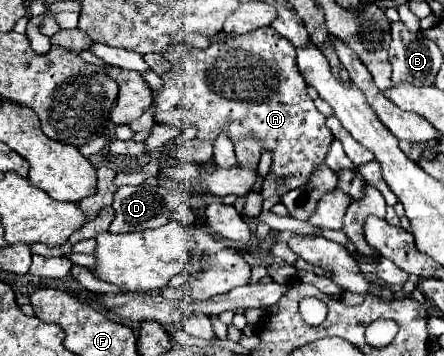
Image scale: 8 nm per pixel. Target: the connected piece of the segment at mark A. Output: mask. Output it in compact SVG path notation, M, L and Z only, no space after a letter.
M262 27L262 29L250 31L248 35L228 35L222 31L212 37L210 47L206 47L206 49L178 44L168 47L160 55L170 63L171 68L160 76L164 83L156 97L158 111L156 111L154 119L156 119L156 123L176 125L180 129L180 133L161 147L151 150L148 153L151 160L145 166L118 173L114 179L117 187L126 184L140 185L149 177L158 174L158 160L163 154L170 155L180 145L188 145L188 143L194 150L202 150L195 149L197 148L194 147L195 144L199 144L199 147L201 144L196 143L195 139L214 143L216 135L222 131L226 131L232 137L232 141L238 141L246 135L256 135L258 139L262 139L264 147L274 153L270 175L284 177L284 183L264 183L264 191L262 191L264 197L284 195L290 189L304 187L304 183L308 183L310 175L314 173L314 167L324 161L334 135L326 127L326 117L316 109L314 101L306 95L304 77L300 75L300 71L296 67L296 49L292 43L288 43L288 39L284 39L282 35L276 35L276 31L272 31L272 27Z

